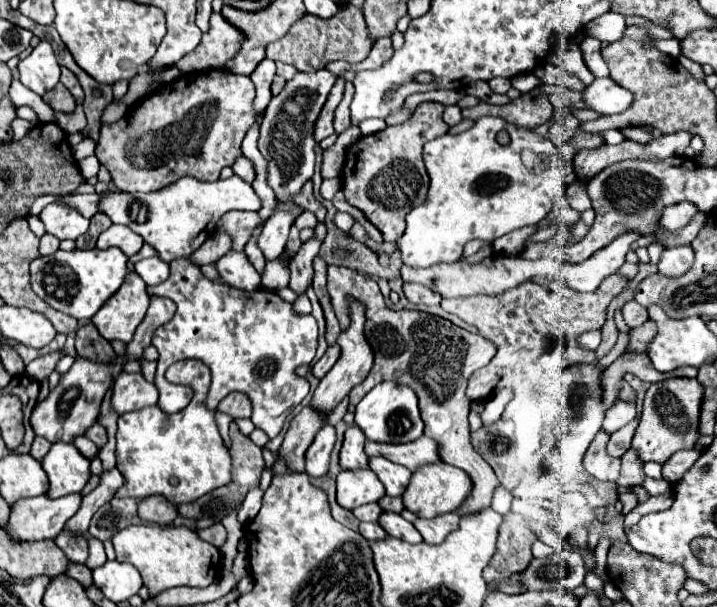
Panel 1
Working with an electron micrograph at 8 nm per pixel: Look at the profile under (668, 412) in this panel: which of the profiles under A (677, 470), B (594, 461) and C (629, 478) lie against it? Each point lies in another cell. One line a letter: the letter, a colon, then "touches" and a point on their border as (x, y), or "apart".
A: touches (675, 452)
B: apart
C: touches (638, 454)

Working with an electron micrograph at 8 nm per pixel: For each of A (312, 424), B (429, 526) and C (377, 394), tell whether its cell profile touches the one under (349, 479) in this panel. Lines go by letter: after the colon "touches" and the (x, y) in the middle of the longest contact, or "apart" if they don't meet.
A: apart
B: apart
C: apart

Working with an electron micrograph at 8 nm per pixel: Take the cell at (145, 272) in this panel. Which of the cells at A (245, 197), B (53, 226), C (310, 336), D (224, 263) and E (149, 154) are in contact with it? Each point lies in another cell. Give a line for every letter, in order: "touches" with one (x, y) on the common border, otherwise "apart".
A: touches (162, 259)
B: apart
C: touches (163, 280)
D: apart
E: apart

